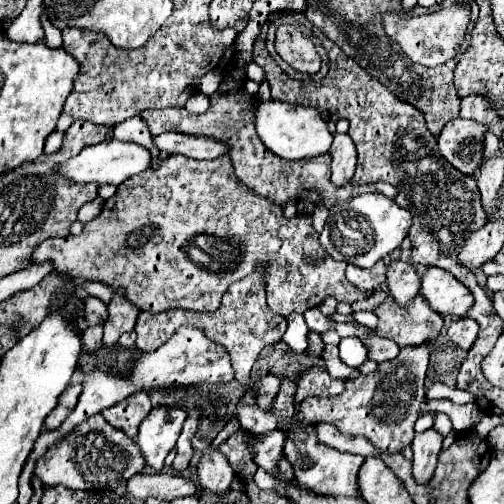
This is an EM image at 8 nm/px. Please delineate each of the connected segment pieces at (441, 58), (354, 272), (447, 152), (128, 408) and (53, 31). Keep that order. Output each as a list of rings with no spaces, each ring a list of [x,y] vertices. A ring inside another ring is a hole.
[[[450,6],[450,8],[442,8],[442,10],[434,12],[434,14],[420,15],[384,12],[382,16],[384,16],[382,18],[382,24],[384,24],[386,34],[400,44],[402,52],[410,58],[411,62],[432,68],[432,66],[440,66],[446,60],[450,60],[452,56],[456,56],[458,44],[462,42],[464,32],[466,32],[466,26],[468,26],[470,8]],[[412,46],[414,46],[414,50],[412,50]]]
[[[380,260],[376,266],[364,270],[358,266],[348,264],[346,268],[346,278],[360,290],[376,290],[384,280],[386,280],[386,264]]]
[[[456,118],[438,136],[440,154],[462,174],[476,176],[484,154],[484,134],[488,124]]]
[[[140,390],[128,396],[126,400],[122,400],[120,404],[104,410],[102,416],[106,418],[108,424],[120,428],[124,434],[134,438],[138,434],[140,422],[150,414],[150,410],[152,410],[150,394],[146,390]]]
[[[42,12],[42,18],[44,18],[44,30],[46,30],[46,38],[44,38],[46,46],[48,48],[54,48],[54,50],[60,48],[62,46],[62,32],[58,28],[52,28],[48,24],[48,16],[44,16],[44,12]]]

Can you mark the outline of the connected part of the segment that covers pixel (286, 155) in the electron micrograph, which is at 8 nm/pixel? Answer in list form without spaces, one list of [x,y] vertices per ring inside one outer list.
[[[260,102],[256,110],[256,132],[264,146],[284,160],[306,160],[322,156],[332,146],[332,134],[316,108],[306,108],[288,102]]]

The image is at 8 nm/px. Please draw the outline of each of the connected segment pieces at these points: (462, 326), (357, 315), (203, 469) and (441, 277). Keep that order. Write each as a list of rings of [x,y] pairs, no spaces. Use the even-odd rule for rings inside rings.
[[[458,318],[458,320],[452,320],[446,328],[450,340],[460,346],[462,350],[468,350],[472,348],[474,340],[476,340],[476,334],[478,334],[478,324],[472,320],[472,318]]]
[[[360,310],[360,312],[354,312],[352,316],[354,316],[356,322],[360,322],[360,324],[364,324],[364,326],[368,326],[368,328],[374,328],[374,326],[378,324],[374,312],[364,312],[364,310]]]
[[[206,448],[198,460],[198,482],[204,490],[214,494],[224,494],[230,490],[230,482],[234,480],[234,470],[214,448]]]
[[[430,266],[422,276],[422,294],[438,314],[466,316],[474,304],[472,292],[458,282],[450,272]]]

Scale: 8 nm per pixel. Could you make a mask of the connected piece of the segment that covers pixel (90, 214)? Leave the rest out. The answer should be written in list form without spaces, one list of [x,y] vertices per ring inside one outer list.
[[[96,198],[96,200],[88,202],[88,204],[84,204],[84,208],[80,208],[80,212],[78,212],[78,220],[80,220],[82,224],[94,220],[94,218],[102,212],[102,204],[104,204],[104,202],[102,202],[100,198]]]

